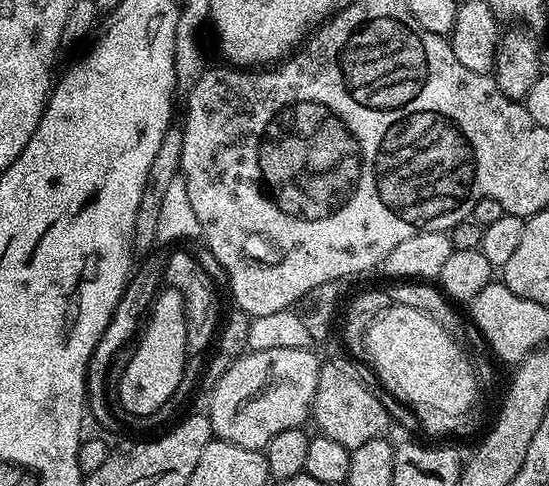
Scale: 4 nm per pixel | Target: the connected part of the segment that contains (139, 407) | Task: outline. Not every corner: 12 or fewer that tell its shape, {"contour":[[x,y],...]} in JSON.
{"contour":[[180,292],[152,300],[114,397],[148,417],[179,391],[186,347]]}

